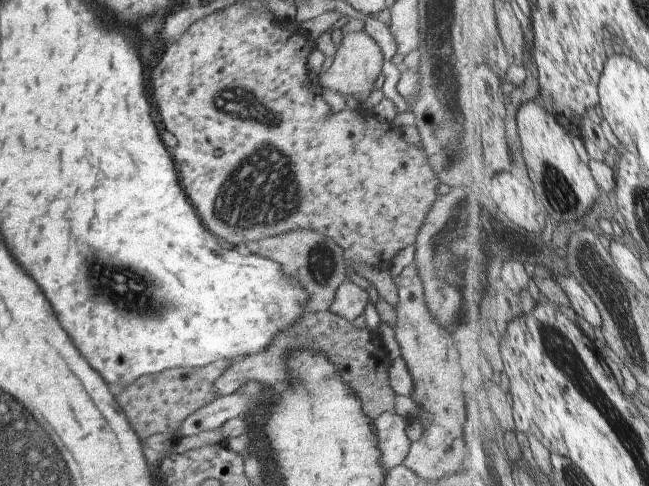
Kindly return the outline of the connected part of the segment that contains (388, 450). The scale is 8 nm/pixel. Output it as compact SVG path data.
M384 412L373 419L374 434L380 448L380 464L390 470L403 464L410 450L410 439L406 435L407 419L393 412Z

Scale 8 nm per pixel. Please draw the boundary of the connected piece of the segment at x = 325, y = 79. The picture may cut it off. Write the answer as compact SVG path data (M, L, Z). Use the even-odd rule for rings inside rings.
M362 29L360 32L350 33L342 38L331 68L319 74L318 82L320 82L320 87L336 90L345 98L348 96L356 98L358 106L364 110L364 102L375 90L374 82L382 74L383 63L384 57L378 44Z

